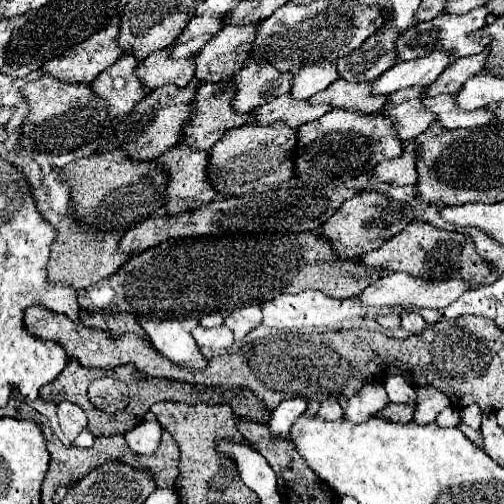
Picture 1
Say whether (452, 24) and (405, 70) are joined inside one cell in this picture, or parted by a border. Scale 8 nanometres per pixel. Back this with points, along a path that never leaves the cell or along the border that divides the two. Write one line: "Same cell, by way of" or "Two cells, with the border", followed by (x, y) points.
Two cells, with the border (397, 62), (409, 61), (412, 59), (417, 59), (418, 57), (425, 57), (426, 55), (433, 53), (435, 50), (451, 51), (451, 54), (455, 58)

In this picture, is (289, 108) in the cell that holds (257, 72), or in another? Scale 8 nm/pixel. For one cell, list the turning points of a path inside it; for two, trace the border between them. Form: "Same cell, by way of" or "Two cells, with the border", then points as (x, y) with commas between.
Two cells, with the border (251, 112), (273, 101), (276, 97), (281, 97), (291, 92)

